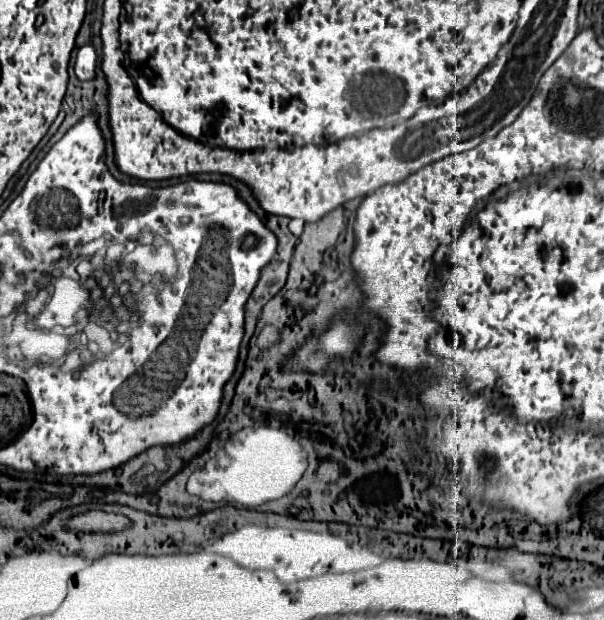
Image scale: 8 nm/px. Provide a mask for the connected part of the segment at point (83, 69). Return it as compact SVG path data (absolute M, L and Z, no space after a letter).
M83 46L77 52L75 60L75 74L79 80L91 80L95 76L95 64L97 64L97 54L93 46Z

